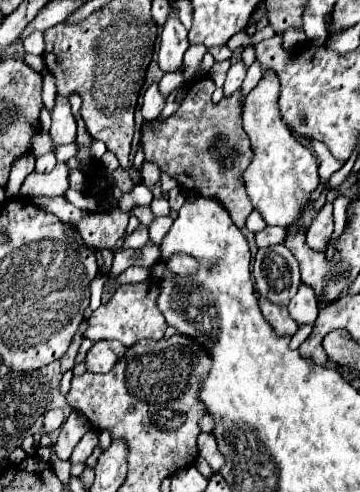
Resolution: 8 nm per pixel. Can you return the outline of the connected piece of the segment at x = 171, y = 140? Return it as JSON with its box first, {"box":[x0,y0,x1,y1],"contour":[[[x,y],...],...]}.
{"box":[144,76,254,228],"contour":[[[210,76],[192,80],[180,108],[164,120],[158,134],[146,136],[144,154],[146,152],[146,160],[158,164],[162,172],[176,178],[178,186],[184,186],[188,192],[198,190],[202,196],[212,196],[220,200],[230,212],[234,224],[238,228],[244,228],[246,218],[252,212],[252,202],[246,196],[244,172],[250,166],[254,154],[240,118],[242,90],[234,92],[234,96],[229,98],[224,97],[215,105],[212,102],[215,88]]]}

